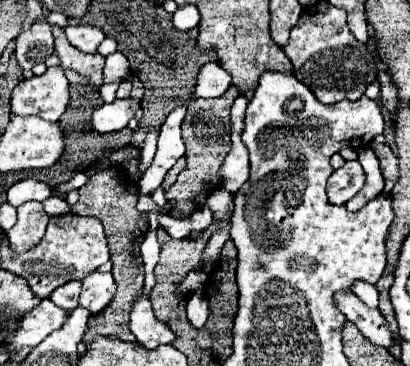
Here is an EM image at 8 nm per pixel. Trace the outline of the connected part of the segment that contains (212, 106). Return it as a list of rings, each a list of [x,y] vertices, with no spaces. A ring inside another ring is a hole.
[[[231,86],[227,94],[219,98],[199,98],[189,104],[187,116],[183,120],[183,140],[187,146],[185,158],[187,158],[187,168],[181,170],[177,182],[165,192],[165,198],[173,202],[173,216],[175,218],[185,218],[189,216],[197,206],[193,204],[193,198],[197,194],[211,194],[219,188],[219,168],[229,154],[231,146],[231,122],[229,122],[229,110],[233,100],[239,96],[239,90]]]

